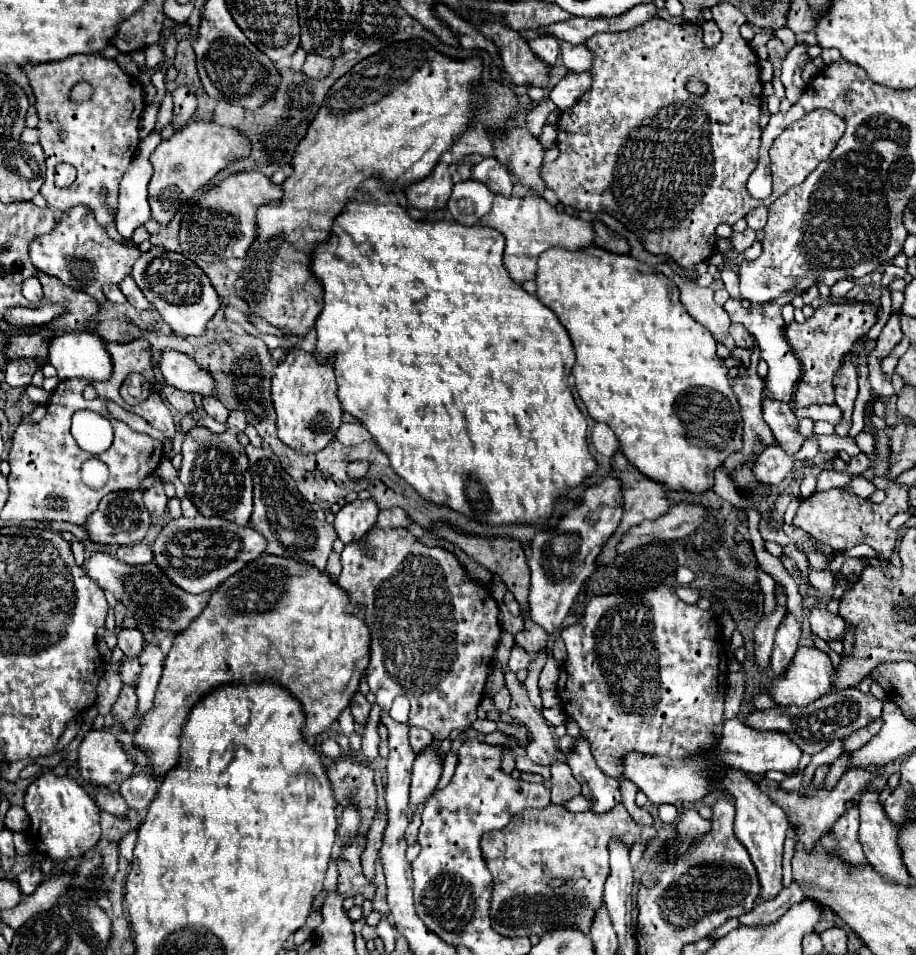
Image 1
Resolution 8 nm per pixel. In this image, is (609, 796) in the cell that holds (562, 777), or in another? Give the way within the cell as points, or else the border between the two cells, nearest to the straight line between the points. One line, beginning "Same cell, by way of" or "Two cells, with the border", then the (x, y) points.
Two cells, with the border (568, 764), (570, 770), (573, 772), (573, 777), (575, 777), (575, 779), (581, 784), (581, 794)

